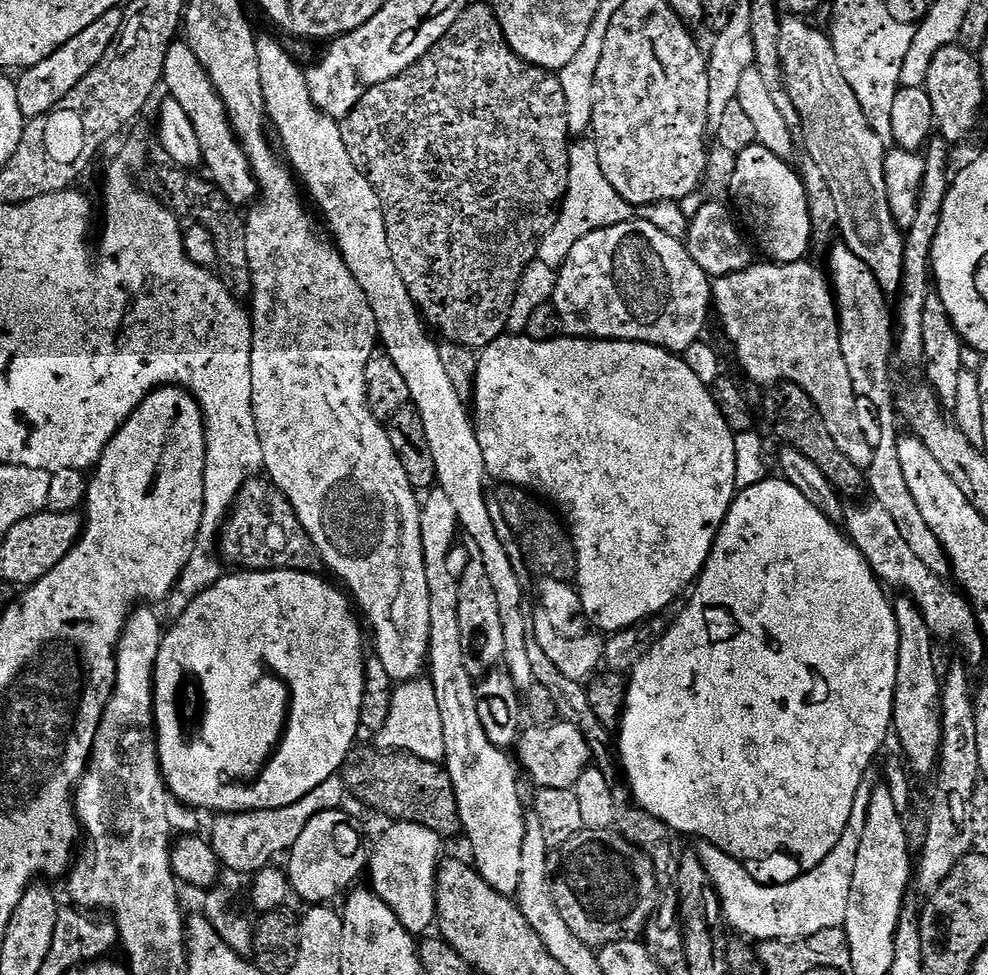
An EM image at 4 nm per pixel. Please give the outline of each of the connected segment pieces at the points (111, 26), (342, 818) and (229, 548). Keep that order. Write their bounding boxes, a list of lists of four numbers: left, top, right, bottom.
[[16,7,124,118],[286,809,367,905],[218,478,322,572]]

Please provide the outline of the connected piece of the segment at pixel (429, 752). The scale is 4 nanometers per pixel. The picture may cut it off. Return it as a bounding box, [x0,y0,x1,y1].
[374,678,444,763]

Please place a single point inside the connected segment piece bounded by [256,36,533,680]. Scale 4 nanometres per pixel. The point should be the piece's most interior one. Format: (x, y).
(312, 140)

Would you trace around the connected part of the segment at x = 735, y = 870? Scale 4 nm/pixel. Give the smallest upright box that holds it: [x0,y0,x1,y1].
[698,832,856,942]

